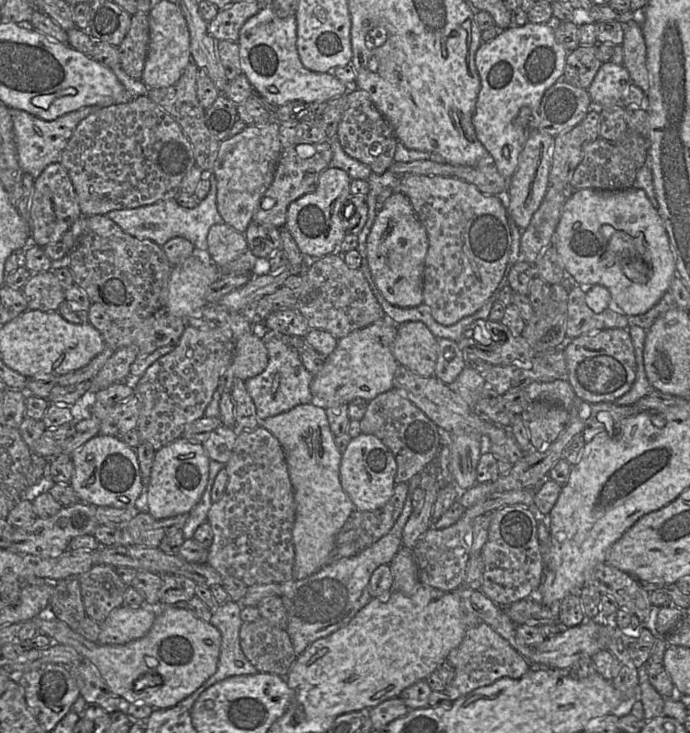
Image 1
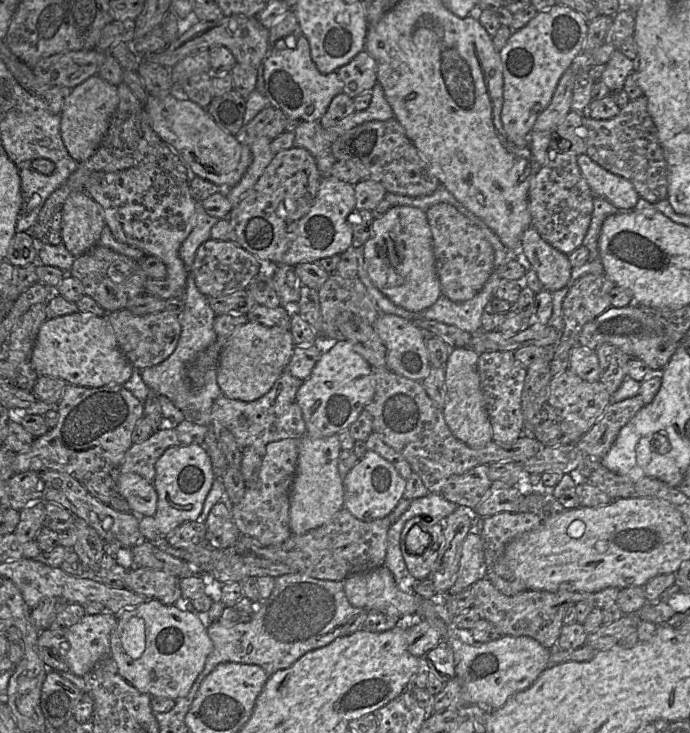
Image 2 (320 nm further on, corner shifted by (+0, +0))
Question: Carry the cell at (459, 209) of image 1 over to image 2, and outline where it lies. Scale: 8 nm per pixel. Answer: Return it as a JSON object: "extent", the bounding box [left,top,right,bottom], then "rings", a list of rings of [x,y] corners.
{"extent":[426,202,494,302],"rings":[[[440,202],[426,211],[441,293],[453,302],[472,299],[485,285],[494,267],[494,250],[482,230],[453,205]]]}

